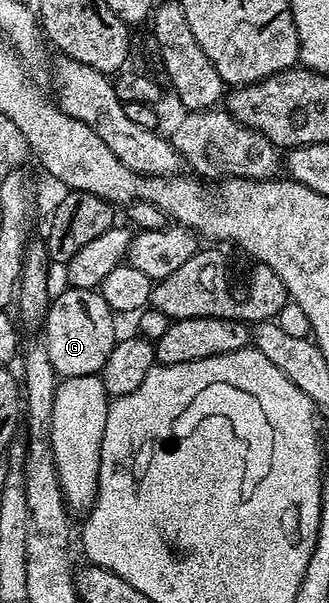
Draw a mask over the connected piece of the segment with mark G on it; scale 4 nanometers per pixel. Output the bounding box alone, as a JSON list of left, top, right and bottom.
[42,287,118,377]

